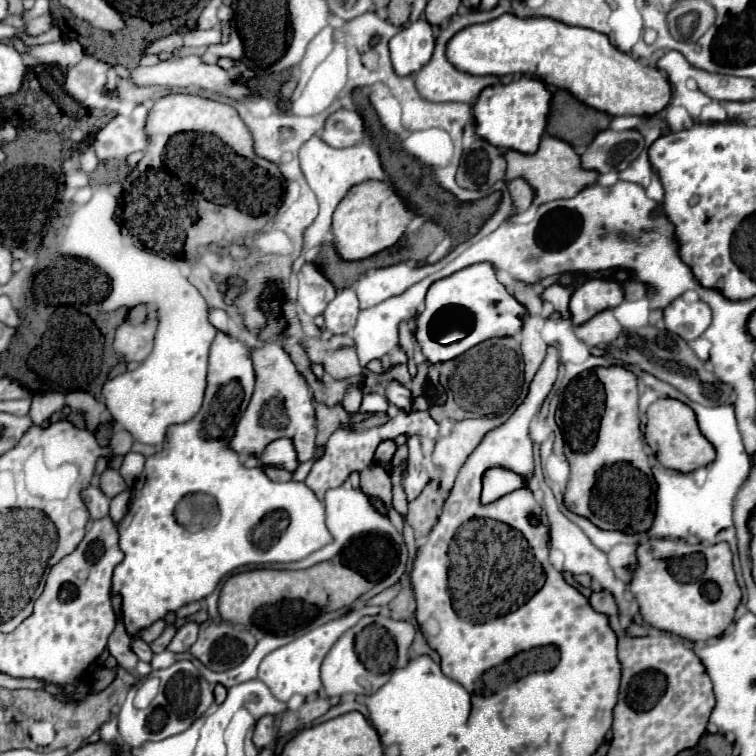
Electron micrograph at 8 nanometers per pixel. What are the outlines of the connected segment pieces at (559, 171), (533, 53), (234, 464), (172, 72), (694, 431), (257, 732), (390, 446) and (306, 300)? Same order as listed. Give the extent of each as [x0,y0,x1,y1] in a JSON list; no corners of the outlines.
[[504,136,600,206],[446,14,672,116],[112,332,332,638],[132,56,252,100],[646,398,716,472],[252,716,276,748],[374,440,396,470],[298,262,336,318]]

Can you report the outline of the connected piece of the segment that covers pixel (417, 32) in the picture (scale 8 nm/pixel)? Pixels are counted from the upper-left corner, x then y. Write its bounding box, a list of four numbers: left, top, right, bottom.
[390,18,436,76]

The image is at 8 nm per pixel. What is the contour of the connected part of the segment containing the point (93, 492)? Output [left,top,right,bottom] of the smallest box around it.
[84,486,110,520]

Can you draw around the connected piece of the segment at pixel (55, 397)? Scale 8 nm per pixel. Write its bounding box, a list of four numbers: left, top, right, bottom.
[29,391,65,424]

